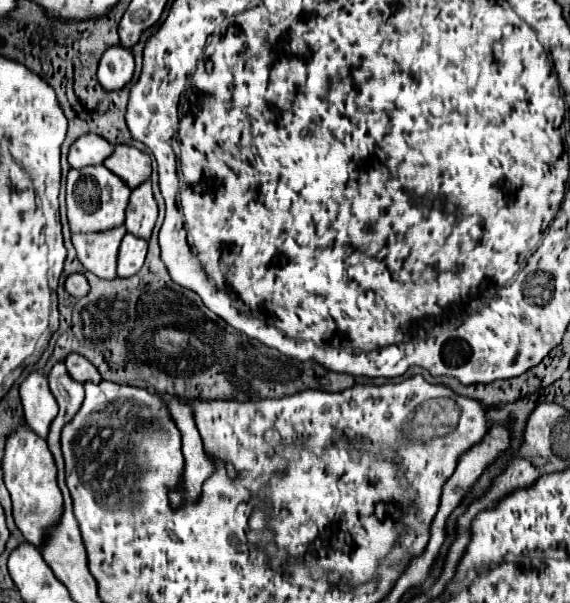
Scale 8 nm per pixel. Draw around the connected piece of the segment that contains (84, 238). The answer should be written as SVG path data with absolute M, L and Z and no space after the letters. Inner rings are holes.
M117 226L105 232L73 234L73 246L77 250L79 262L103 280L113 280L117 276L117 250L121 238L127 234L125 226Z

